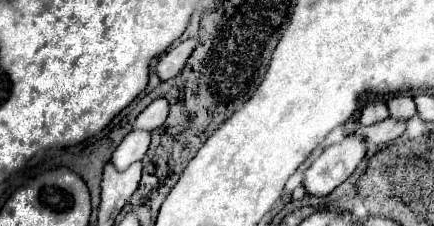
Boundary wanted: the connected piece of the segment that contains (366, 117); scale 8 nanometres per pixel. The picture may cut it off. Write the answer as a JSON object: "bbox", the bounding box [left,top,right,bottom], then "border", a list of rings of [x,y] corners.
{"bbox":[360,99,388,125],"border":[[[382,99],[364,101],[362,113],[360,113],[360,125],[374,125],[386,117],[388,117],[388,109],[386,109],[386,103]]]}

